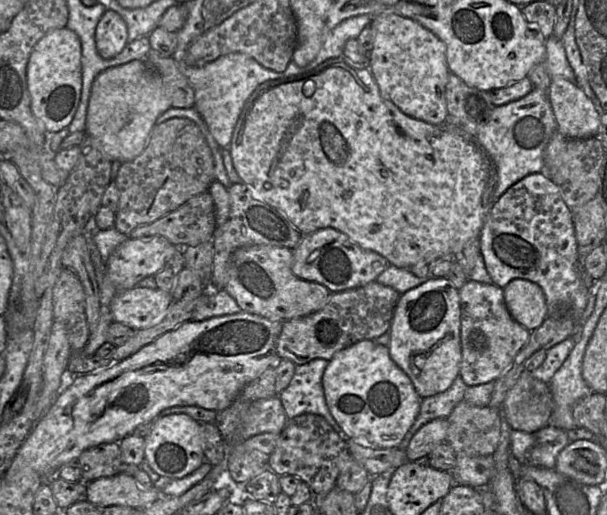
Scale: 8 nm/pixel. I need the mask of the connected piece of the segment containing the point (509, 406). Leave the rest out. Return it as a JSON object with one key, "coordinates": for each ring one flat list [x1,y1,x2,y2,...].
{"coordinates":[[523,371,507,392,502,415,515,430,534,433,548,425,553,412,549,385]]}

